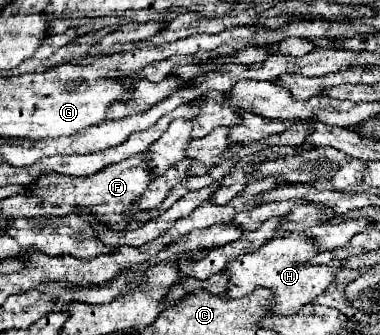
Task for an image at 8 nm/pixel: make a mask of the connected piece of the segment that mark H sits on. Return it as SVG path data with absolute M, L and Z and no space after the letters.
M287 235L287 237L273 237L267 243L263 243L257 251L239 255L229 267L225 267L225 273L229 275L227 299L237 299L243 295L249 295L257 287L267 287L273 291L273 303L271 311L277 315L293 315L303 305L311 303L325 287L329 287L331 279L335 277L339 267L331 265L311 265L309 261L317 255L315 243L307 239L305 235Z

